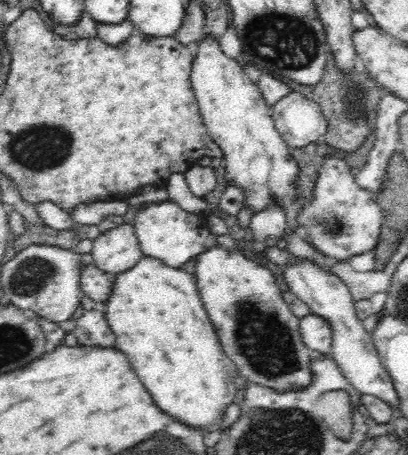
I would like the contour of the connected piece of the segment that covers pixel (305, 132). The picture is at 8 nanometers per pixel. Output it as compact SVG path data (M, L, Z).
M290 90L289 94L269 107L272 111L275 126L289 147L306 146L311 142L315 142L320 135L326 133L328 125L326 118L320 106L312 100L311 96Z

